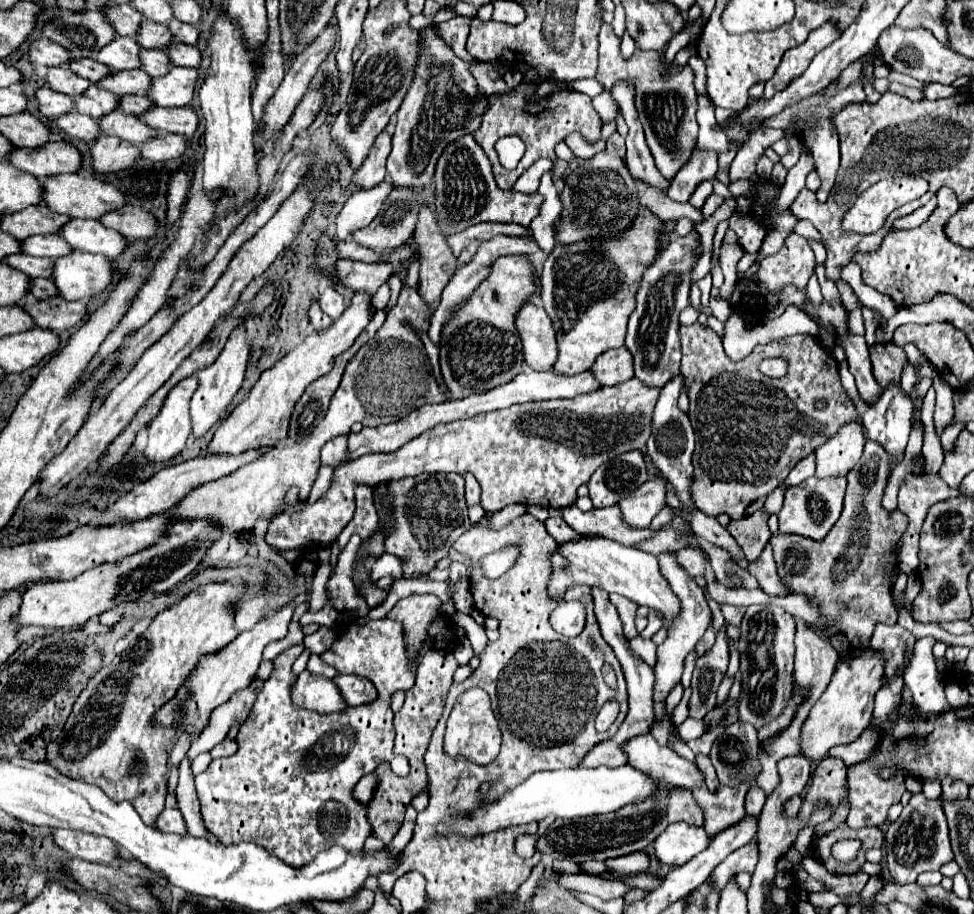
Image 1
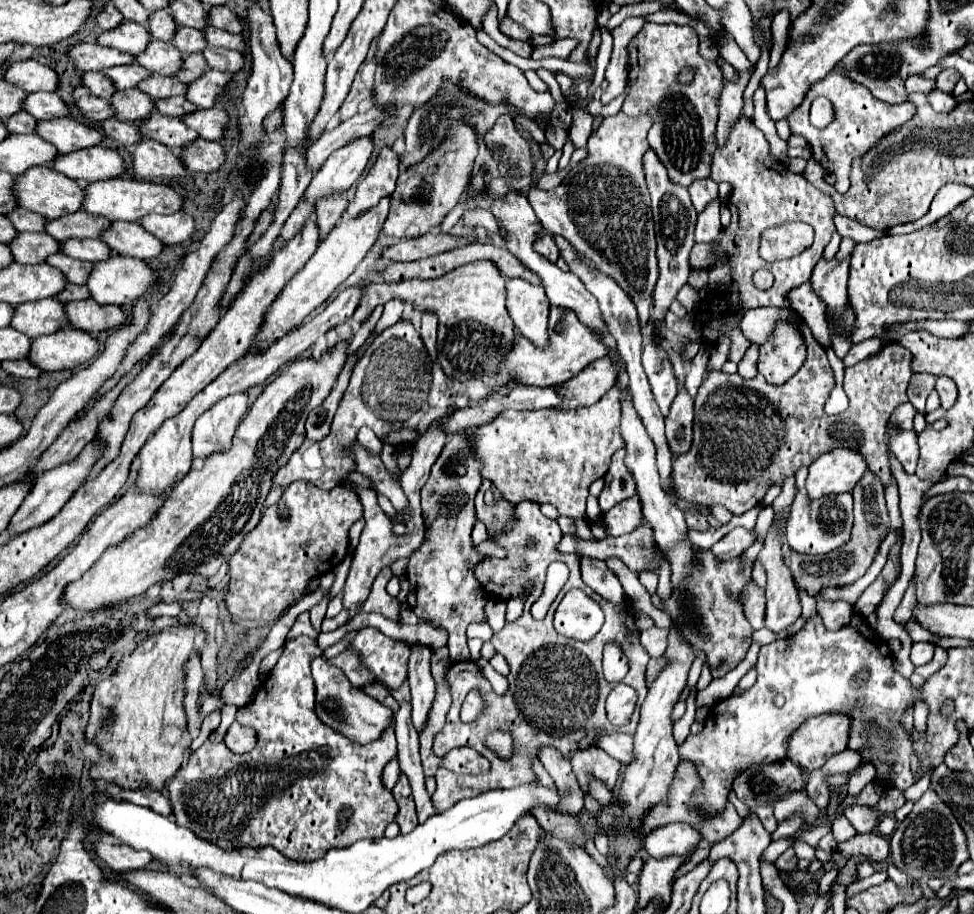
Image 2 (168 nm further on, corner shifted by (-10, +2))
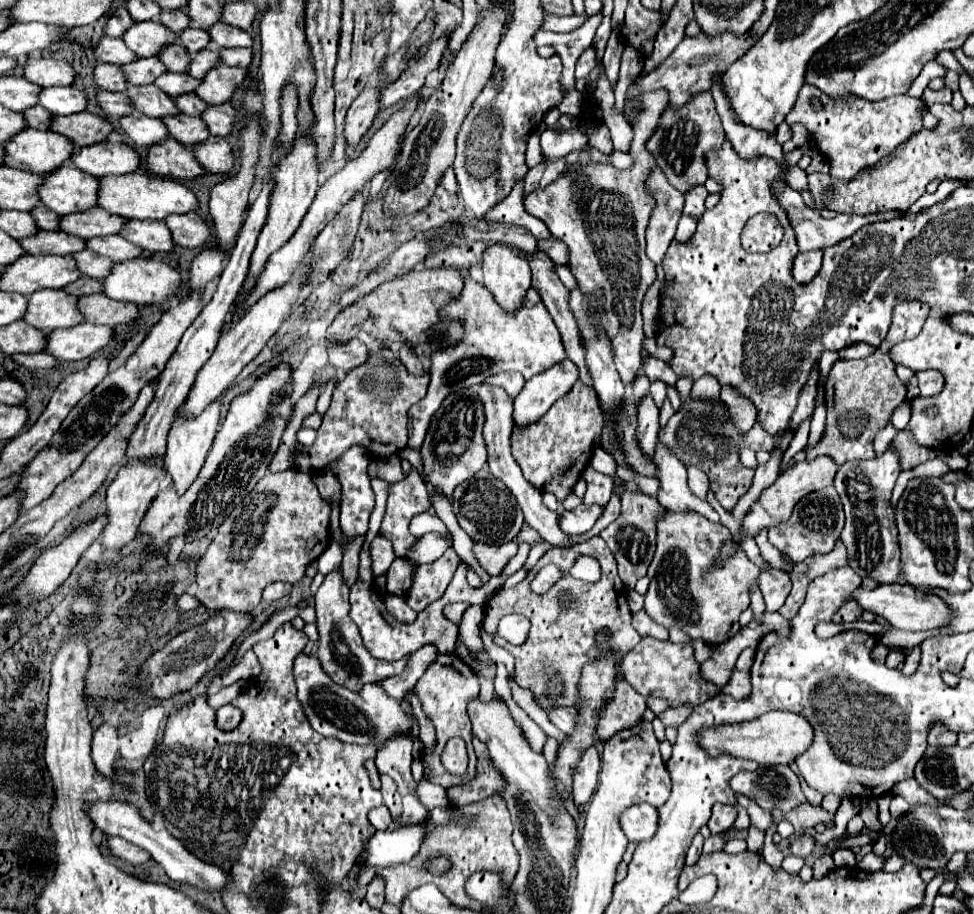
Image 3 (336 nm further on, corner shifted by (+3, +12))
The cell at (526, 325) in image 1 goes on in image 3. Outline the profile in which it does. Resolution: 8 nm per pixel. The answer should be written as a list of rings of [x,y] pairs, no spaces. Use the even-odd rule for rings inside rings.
[[[488,245],[482,253],[484,287],[506,309],[516,311],[530,287],[530,265],[506,245]]]

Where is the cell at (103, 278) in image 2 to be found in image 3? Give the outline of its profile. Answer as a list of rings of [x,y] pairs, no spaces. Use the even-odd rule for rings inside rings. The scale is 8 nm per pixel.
[[[134,259],[132,263],[116,263],[104,283],[104,293],[116,301],[130,301],[136,305],[162,305],[168,297],[180,293],[182,277],[170,265],[156,259]]]

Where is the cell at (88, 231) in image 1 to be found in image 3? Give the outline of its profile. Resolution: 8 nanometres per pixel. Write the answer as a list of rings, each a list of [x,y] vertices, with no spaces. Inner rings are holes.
[[[134,219],[128,223],[128,231],[122,231],[130,243],[144,247],[150,253],[156,251],[172,251],[176,245],[172,241],[172,233],[164,221],[138,221]]]

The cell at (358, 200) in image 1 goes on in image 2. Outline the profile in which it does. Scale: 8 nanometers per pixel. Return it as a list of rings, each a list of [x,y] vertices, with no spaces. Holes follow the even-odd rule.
[[[383,197],[375,207],[363,211],[359,217],[345,217],[339,221],[339,225],[319,243],[315,255],[305,263],[301,273],[297,273],[297,277],[293,277],[293,281],[285,285],[281,297],[277,297],[273,309],[269,309],[269,313],[265,315],[265,325],[261,327],[261,337],[257,337],[257,345],[269,345],[279,337],[287,335],[315,307],[319,307],[333,295],[333,291],[355,271],[355,267],[365,259],[365,255],[377,241],[379,231],[387,219],[387,211],[389,197]]]

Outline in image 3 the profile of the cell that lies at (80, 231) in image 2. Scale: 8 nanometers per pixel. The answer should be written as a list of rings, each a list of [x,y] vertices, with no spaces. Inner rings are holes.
[[[92,207],[92,211],[64,215],[62,217],[62,231],[70,235],[80,235],[82,239],[102,237],[102,235],[118,235],[128,219],[120,215],[112,215],[102,207]]]

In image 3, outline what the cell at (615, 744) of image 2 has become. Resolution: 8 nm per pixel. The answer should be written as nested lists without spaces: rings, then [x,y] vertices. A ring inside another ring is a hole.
[[[554,707],[554,709],[550,709],[548,719],[560,731],[568,733],[576,725],[576,707]]]

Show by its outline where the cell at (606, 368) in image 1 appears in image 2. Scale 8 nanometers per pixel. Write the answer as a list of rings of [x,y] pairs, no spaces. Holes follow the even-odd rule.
[[[601,357],[589,363],[581,375],[573,377],[573,381],[565,381],[561,393],[565,393],[565,401],[561,403],[563,409],[571,407],[585,407],[597,403],[617,381],[617,363],[611,357]]]

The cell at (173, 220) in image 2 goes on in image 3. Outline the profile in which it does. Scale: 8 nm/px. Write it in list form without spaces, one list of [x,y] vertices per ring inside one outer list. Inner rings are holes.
[[[198,213],[170,215],[166,223],[168,223],[168,229],[172,231],[174,243],[180,247],[188,247],[188,249],[204,247],[212,237],[212,229],[208,227],[206,219],[202,221]]]

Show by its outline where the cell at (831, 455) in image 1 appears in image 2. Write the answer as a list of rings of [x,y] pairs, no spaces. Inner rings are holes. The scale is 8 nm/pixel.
[[[835,447],[823,453],[811,467],[807,477],[807,493],[811,499],[829,493],[851,491],[865,473],[865,457],[857,449]]]

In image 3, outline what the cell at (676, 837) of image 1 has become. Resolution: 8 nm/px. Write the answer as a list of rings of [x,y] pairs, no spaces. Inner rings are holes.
[[[638,803],[620,815],[620,827],[630,841],[640,843],[652,839],[652,833],[656,833],[656,819],[656,809],[652,809],[648,803]]]

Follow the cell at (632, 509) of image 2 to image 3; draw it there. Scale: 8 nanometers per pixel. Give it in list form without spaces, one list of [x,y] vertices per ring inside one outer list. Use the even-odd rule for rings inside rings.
[[[578,505],[576,509],[572,511],[562,511],[560,513],[560,529],[566,533],[566,535],[580,535],[580,533],[586,533],[594,527],[596,519],[602,515],[602,507],[588,507],[588,505]]]

